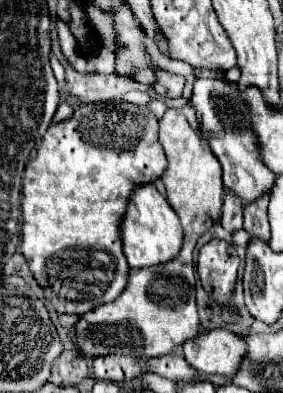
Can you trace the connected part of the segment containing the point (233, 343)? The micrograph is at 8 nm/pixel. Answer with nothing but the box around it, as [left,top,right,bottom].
[182,329,246,375]

